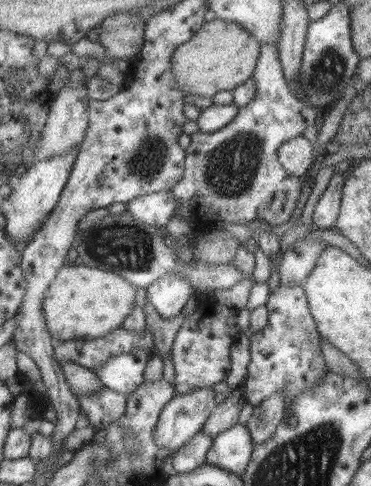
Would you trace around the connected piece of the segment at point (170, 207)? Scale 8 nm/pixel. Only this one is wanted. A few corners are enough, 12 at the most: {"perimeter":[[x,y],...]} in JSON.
{"perimeter":[[172,194],[141,195],[125,204],[132,218],[164,228],[176,209]]}

